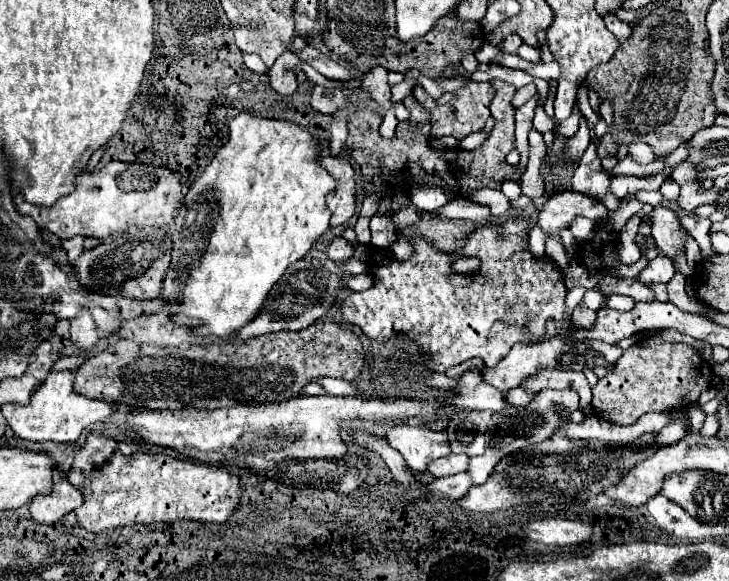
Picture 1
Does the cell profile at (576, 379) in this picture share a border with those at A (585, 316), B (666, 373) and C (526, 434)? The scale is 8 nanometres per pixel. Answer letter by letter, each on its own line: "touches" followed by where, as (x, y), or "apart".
A: apart
B: touches (592, 396)
C: touches (563, 389)

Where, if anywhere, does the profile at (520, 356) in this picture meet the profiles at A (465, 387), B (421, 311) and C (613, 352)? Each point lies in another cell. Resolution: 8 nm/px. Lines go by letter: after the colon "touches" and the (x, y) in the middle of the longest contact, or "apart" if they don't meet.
A: touches (490, 384)
B: touches (507, 354)
C: touches (588, 344)

